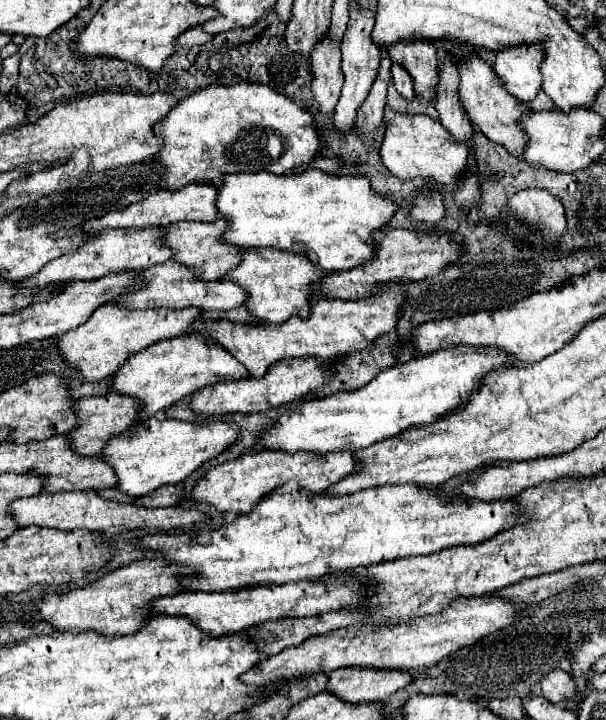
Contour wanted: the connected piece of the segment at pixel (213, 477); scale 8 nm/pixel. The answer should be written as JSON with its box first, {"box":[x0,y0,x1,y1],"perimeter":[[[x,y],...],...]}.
{"box":[194,450,358,514],"perimeter":[[[260,450],[252,454],[242,454],[236,460],[228,460],[224,464],[212,466],[204,480],[200,480],[194,488],[194,498],[210,502],[220,512],[240,512],[248,514],[264,496],[274,492],[274,488],[286,484],[288,480],[296,480],[300,486],[312,492],[324,492],[332,484],[340,482],[342,478],[350,476],[358,470],[358,458],[354,452],[330,452],[330,454],[314,454],[314,452],[298,452],[298,454],[286,454],[286,452],[270,452]]]}

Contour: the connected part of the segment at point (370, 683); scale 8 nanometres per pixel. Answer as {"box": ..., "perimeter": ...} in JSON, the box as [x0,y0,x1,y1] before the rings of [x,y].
{"box":[328,668,412,702],"perimeter":[[[338,668],[330,674],[328,692],[346,702],[380,702],[408,686],[412,676],[404,670],[370,670],[370,668]]]}

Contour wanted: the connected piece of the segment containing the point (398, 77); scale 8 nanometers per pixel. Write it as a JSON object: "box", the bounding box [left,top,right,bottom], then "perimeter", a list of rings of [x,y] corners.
{"box":[392,64,414,98],"perimeter":[[[392,64],[392,80],[394,80],[396,90],[398,90],[404,98],[414,98],[412,76],[410,76],[400,64]]]}

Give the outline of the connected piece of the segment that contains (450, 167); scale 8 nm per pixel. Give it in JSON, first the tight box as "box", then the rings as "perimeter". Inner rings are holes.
{"box":[380,114,468,186],"perimeter":[[[394,114],[394,118],[386,124],[386,140],[380,148],[382,164],[392,176],[400,180],[422,178],[440,186],[462,182],[468,172],[468,152],[468,144],[450,138],[450,132],[438,120],[408,114]]]}

